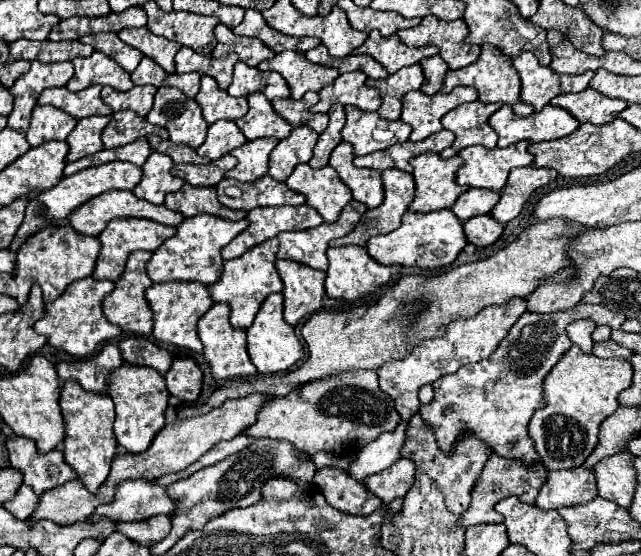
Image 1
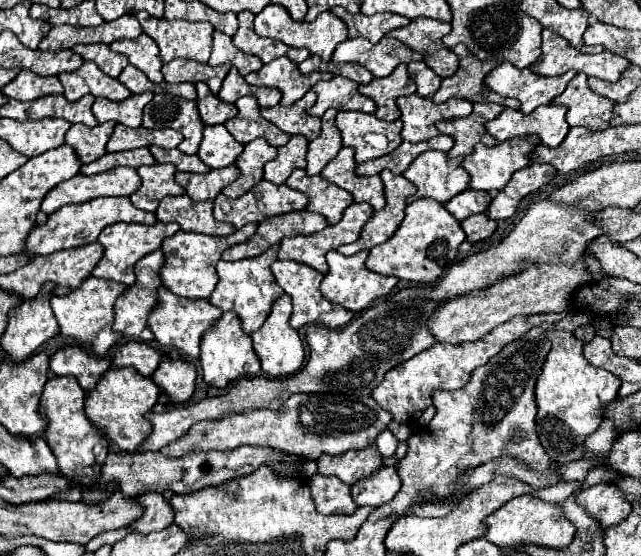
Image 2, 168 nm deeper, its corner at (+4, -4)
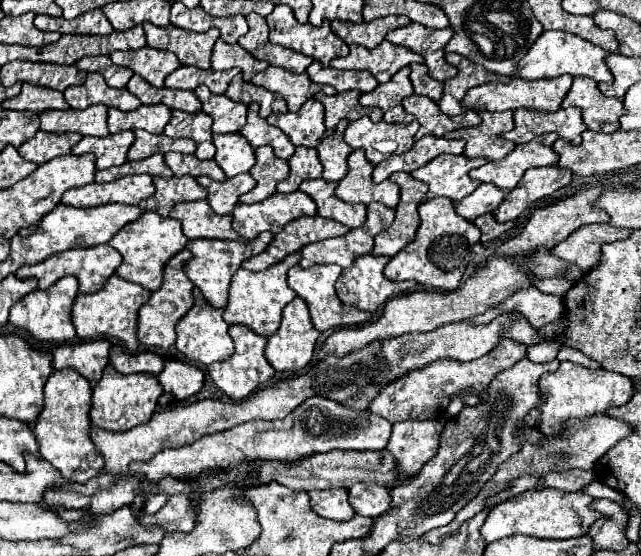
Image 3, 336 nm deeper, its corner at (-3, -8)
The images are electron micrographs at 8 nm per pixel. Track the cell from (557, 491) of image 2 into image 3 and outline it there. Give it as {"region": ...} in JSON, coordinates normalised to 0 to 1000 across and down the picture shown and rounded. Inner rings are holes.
{"region":[[[934,863],[922,867],[919,874],[913,874],[910,885],[919,888],[919,892],[925,892],[925,896],[950,896],[950,899],[956,899],[956,903],[966,903],[966,910],[975,910],[975,892],[972,892],[969,885],[950,878],[947,871],[934,867]]]}

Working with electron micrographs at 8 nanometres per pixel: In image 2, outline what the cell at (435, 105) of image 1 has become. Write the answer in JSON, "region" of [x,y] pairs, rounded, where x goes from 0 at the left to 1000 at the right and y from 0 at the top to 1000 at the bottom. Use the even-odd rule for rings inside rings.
{"region":[[[640,169],[640,173],[621,176],[618,187],[624,194],[624,216],[630,223],[627,248],[637,255],[671,252],[683,241],[677,227],[683,216],[730,209],[736,201],[736,183],[711,173],[696,180],[693,187],[677,187],[674,176]]]}

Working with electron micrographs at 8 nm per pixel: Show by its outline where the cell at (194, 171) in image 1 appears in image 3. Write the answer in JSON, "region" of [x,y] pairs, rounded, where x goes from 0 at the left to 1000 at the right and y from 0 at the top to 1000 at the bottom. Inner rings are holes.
{"region":[[[373,313],[367,320],[354,320],[351,327],[335,327],[329,320],[307,320],[307,327],[326,342],[323,363],[339,385],[360,385],[373,353],[398,338],[392,313]]]}

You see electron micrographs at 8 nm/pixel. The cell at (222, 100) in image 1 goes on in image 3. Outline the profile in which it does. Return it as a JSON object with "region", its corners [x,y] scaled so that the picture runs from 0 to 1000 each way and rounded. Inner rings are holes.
{"region":[[[323,155],[304,158],[304,173],[310,173],[317,187],[317,201],[332,212],[332,237],[360,241],[373,237],[382,223],[385,191],[376,183],[363,183],[354,173],[339,173],[326,165]]]}

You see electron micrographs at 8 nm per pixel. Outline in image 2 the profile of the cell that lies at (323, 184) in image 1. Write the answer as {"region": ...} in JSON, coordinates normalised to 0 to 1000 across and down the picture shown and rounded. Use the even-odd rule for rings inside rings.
{"region":[[[459,306],[456,317],[446,324],[456,342],[465,342],[480,353],[477,378],[502,385],[512,403],[527,403],[534,381],[549,367],[549,349],[515,331],[502,317],[480,317],[477,306]]]}

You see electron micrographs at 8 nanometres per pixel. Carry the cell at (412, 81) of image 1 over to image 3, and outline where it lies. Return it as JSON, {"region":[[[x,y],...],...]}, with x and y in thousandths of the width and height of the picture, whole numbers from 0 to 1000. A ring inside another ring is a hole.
{"region":[[[626,122],[607,147],[588,151],[582,165],[563,169],[563,191],[588,191],[598,198],[598,216],[607,223],[641,223],[644,209],[626,191],[626,180],[644,169],[638,122]]]}

